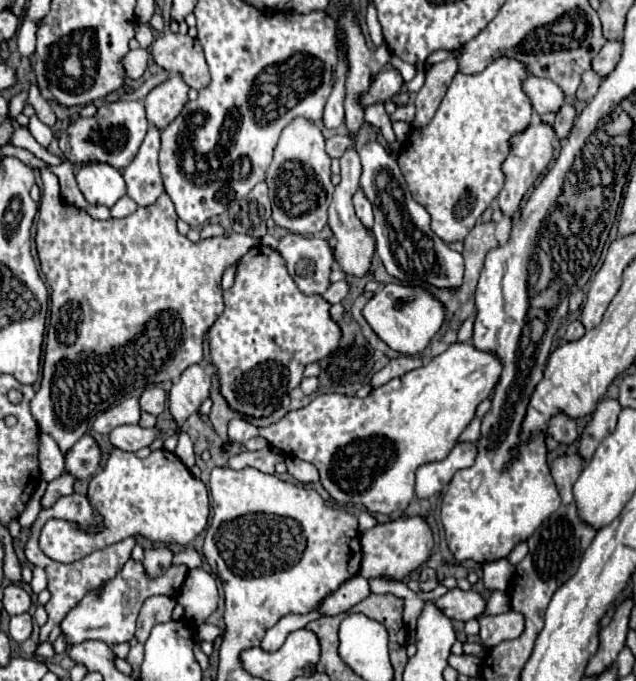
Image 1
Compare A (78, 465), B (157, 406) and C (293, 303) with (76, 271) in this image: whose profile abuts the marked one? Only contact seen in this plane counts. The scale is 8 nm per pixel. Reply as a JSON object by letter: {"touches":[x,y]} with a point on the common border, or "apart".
{"A":{"touches":[76,442]},"B":{"touches":[147,386]},"C":{"touches":[218,315]}}

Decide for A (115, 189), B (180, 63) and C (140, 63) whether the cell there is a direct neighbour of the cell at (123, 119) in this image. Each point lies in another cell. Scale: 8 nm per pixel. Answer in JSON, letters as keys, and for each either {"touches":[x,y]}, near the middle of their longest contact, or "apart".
{"A":{"touches":[104,163]},"B":"apart","C":"apart"}

